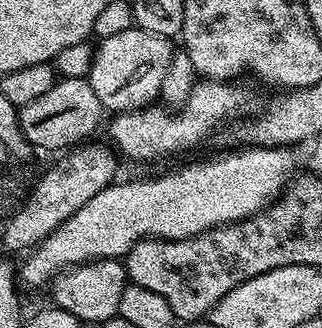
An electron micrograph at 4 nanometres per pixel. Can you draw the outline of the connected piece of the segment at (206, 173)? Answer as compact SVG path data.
M291 146L233 149L237 150L181 166L158 178L145 178L142 182L114 181L112 186L103 188L99 196L91 196L75 216L61 222L55 232L37 243L28 255L30 258L19 266L20 281L24 285L26 282L29 286L48 287L68 267L97 262L101 258L124 259L132 246L145 238L174 242L194 238L217 226L242 222L277 201L301 166L302 151Z

